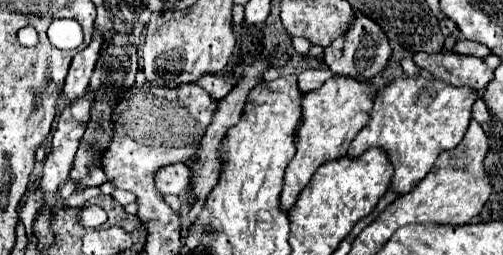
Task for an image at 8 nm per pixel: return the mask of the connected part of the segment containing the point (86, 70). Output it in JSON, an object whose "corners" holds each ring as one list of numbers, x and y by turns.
{"corners":[[95,28,93,38,91,38,91,44,83,52,75,54,73,64,69,68,69,74,67,74,67,80,65,80,65,88,63,88,63,94,65,94,67,100,75,100,89,86,89,78,91,78,93,68,95,68,95,62,99,58,101,44,103,44,103,36]]}

